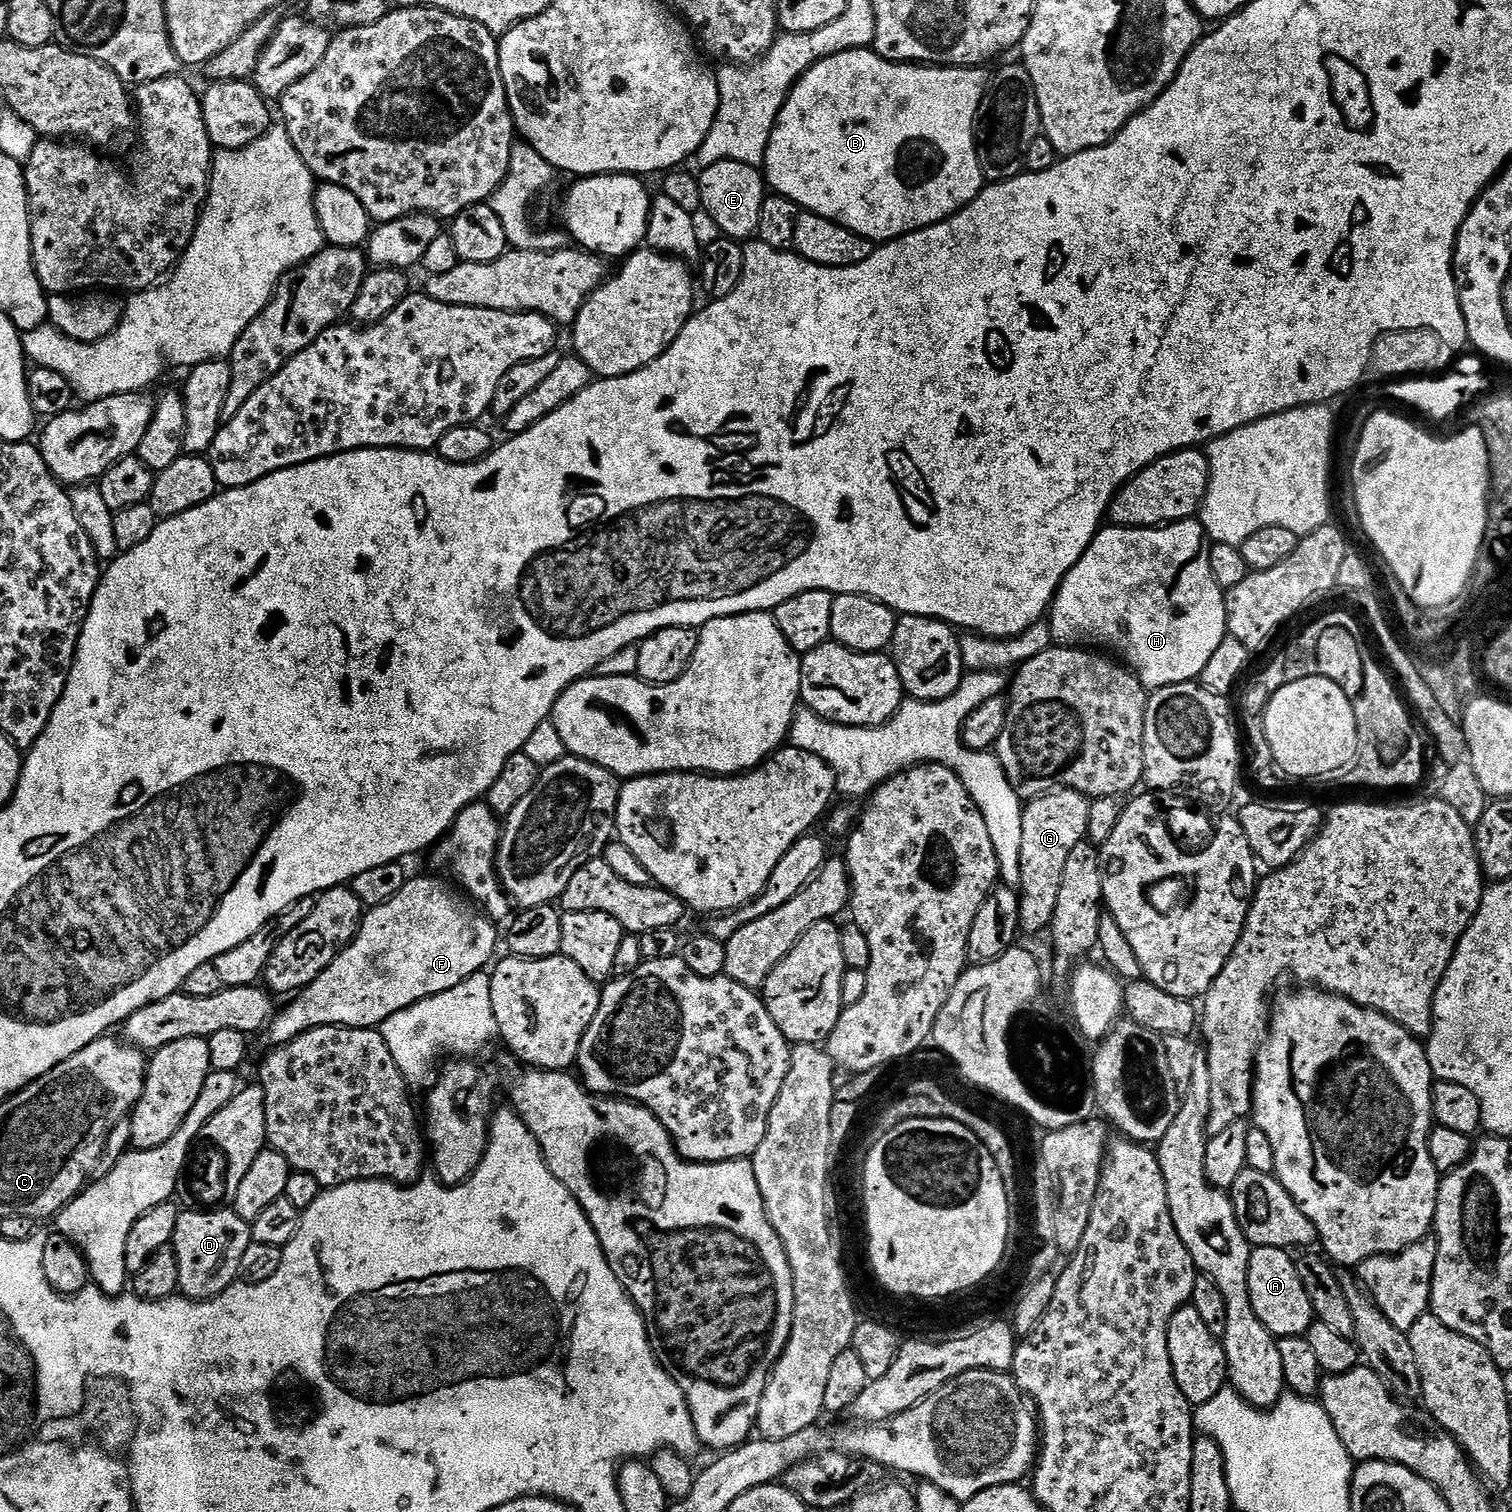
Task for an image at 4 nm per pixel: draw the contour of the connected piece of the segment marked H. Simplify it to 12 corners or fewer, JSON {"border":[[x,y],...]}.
{"border":[[1199,519],[1104,526],[1052,639],[1145,689],[1199,678],[1228,635]]}

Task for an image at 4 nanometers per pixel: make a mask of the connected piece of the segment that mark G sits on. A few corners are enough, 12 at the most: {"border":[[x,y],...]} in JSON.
{"border":[[1089,797],[1024,804],[1020,926],[1051,929],[1062,873],[1085,843]]}

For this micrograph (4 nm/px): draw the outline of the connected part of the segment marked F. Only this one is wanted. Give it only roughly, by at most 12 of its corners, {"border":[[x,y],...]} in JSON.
{"border":[[410,878],[273,1015],[379,1029],[497,955],[497,925],[453,885]]}

